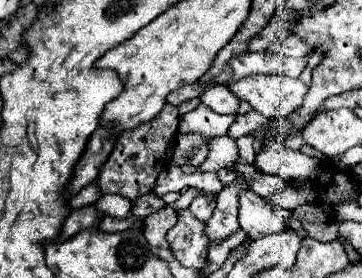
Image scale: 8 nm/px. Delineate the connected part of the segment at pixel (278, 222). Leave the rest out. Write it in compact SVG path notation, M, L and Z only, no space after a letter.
M243 192L239 196L239 224L247 232L251 240L257 240L265 234L283 232L285 224L283 220L273 212L271 204L267 204L261 196L255 192Z

